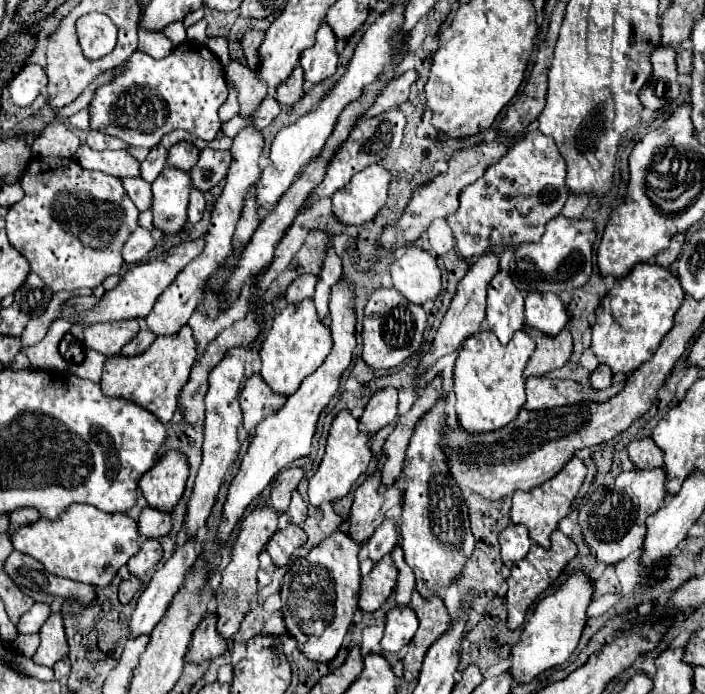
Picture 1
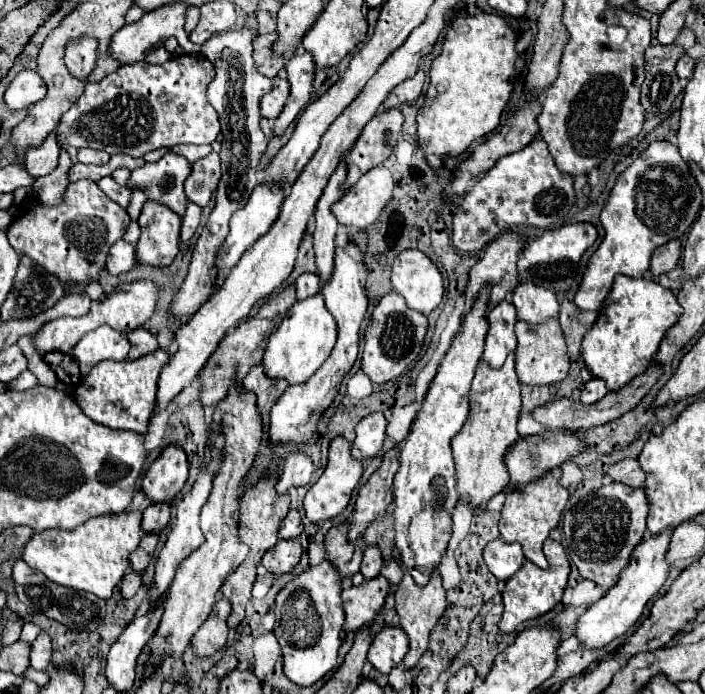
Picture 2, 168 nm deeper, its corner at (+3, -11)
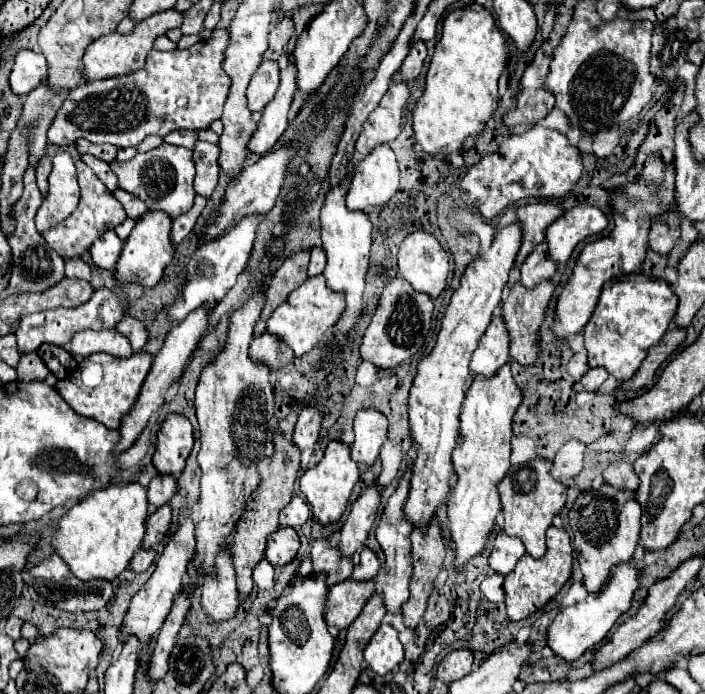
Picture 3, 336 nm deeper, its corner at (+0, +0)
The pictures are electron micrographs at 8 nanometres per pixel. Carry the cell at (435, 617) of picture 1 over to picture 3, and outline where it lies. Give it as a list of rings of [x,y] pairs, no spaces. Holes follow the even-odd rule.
[[[438,520],[428,526],[426,534],[414,530],[410,534],[410,540],[414,572],[410,576],[410,598],[402,606],[402,616],[404,624],[414,630],[426,612],[426,602],[434,590],[434,580],[442,570],[446,548],[442,542]]]

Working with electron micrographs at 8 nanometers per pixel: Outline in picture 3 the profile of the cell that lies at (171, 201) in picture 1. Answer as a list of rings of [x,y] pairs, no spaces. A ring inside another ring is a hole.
[[[148,210],[146,214],[142,214],[132,234],[124,242],[120,260],[116,264],[116,276],[124,280],[140,282],[142,286],[156,286],[158,280],[162,278],[166,264],[174,258],[174,244],[170,240],[170,228],[172,228],[172,220],[168,214],[158,212],[158,210],[156,212]]]

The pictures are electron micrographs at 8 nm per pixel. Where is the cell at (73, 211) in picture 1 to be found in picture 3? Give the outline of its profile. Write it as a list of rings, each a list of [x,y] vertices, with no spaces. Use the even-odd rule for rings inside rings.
[[[76,160],[78,184],[80,184],[80,204],[78,208],[60,224],[52,226],[48,232],[42,232],[42,238],[54,248],[62,258],[78,258],[90,250],[94,240],[98,240],[106,230],[114,230],[118,224],[126,220],[126,212],[122,204],[112,196],[112,192],[98,180],[98,176],[84,164],[84,160]]]

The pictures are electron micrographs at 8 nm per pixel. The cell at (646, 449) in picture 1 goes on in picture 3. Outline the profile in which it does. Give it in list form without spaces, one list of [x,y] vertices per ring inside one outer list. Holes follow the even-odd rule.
[[[616,460],[612,462],[606,470],[604,470],[604,480],[608,484],[612,484],[614,488],[628,488],[628,490],[636,490],[640,480],[632,468],[632,464],[624,462],[624,460]]]

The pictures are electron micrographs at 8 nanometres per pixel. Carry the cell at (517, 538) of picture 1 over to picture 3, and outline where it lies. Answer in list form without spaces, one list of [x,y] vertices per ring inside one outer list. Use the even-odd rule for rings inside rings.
[[[500,532],[494,538],[494,548],[490,552],[490,566],[498,572],[498,574],[508,574],[514,570],[516,562],[526,554],[526,548],[522,544],[520,538],[512,538],[506,536],[504,532]]]

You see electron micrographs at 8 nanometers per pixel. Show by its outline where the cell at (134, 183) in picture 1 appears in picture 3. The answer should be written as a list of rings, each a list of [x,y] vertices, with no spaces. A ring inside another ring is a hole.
[[[84,154],[82,160],[96,172],[96,176],[106,184],[108,190],[114,192],[114,190],[118,188],[118,178],[116,178],[116,174],[112,172],[112,168],[110,168],[108,162],[104,162],[104,160],[100,160],[100,158],[94,158],[92,154]]]

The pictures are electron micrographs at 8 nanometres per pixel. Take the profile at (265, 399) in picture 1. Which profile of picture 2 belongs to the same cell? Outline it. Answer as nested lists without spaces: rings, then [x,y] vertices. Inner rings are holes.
[[[263,365],[253,367],[253,371],[249,371],[249,375],[243,379],[243,389],[253,391],[257,395],[259,409],[265,409],[269,403],[279,399],[287,385],[289,383],[285,383],[285,379],[269,379],[263,371]]]

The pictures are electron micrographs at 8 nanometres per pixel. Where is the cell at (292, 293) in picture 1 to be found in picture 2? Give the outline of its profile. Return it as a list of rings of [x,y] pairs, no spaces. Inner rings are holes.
[[[303,273],[297,277],[297,299],[307,299],[309,295],[317,295],[321,291],[321,279],[317,273]]]

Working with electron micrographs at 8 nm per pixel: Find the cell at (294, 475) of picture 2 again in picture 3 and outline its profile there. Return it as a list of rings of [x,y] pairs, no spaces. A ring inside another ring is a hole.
[[[314,406],[304,408],[300,412],[298,422],[296,422],[296,428],[294,428],[294,444],[300,450],[314,452],[316,442],[318,442],[318,436],[320,436],[320,424],[322,424],[320,410],[314,408]]]

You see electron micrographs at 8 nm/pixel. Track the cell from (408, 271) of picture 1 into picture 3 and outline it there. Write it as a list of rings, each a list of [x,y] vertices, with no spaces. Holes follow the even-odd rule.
[[[412,232],[400,246],[398,272],[416,292],[438,298],[446,288],[448,254],[432,234]]]

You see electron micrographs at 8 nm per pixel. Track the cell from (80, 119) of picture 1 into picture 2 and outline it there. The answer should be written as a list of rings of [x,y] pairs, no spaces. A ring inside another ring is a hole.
[[[61,149],[57,169],[33,183],[33,195],[47,207],[55,207],[57,203],[63,203],[63,193],[69,185],[69,177],[67,177],[69,169],[71,169],[71,159],[67,151]]]

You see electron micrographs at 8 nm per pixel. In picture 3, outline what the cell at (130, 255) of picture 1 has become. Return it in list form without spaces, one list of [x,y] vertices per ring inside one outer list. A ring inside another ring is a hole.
[[[108,230],[100,240],[96,240],[96,244],[92,244],[90,254],[92,254],[92,262],[100,268],[106,270],[114,270],[116,262],[120,258],[124,242],[118,238],[118,234],[114,230]]]

